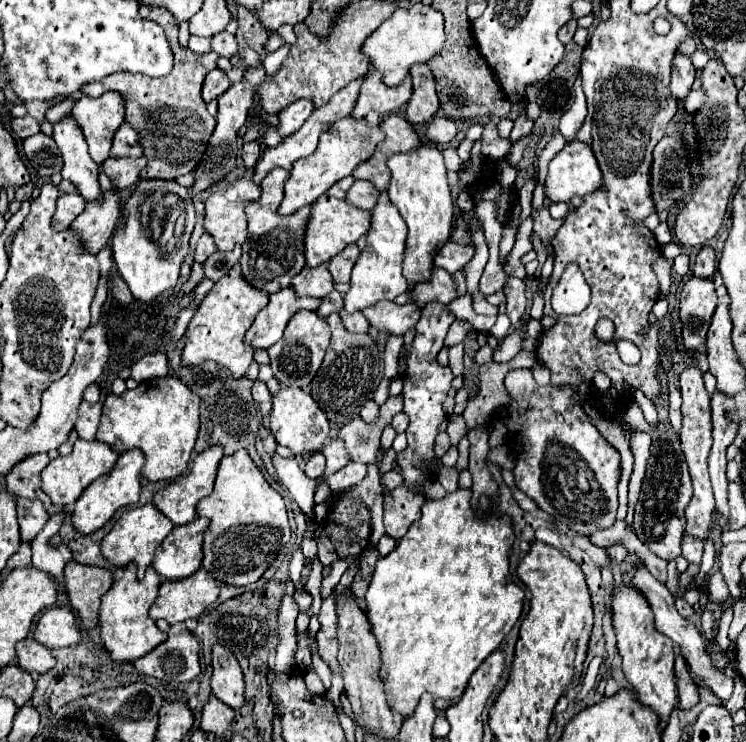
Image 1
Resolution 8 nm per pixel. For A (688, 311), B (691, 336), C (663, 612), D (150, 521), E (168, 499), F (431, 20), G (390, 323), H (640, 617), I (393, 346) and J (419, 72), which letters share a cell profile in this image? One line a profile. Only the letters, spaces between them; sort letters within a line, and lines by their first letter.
A B
C
D
E
F
G
H
I
J

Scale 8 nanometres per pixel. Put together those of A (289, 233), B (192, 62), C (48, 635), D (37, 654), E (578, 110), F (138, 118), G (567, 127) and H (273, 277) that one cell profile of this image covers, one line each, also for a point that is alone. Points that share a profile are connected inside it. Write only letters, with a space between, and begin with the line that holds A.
A H
B F
C
D
E G

